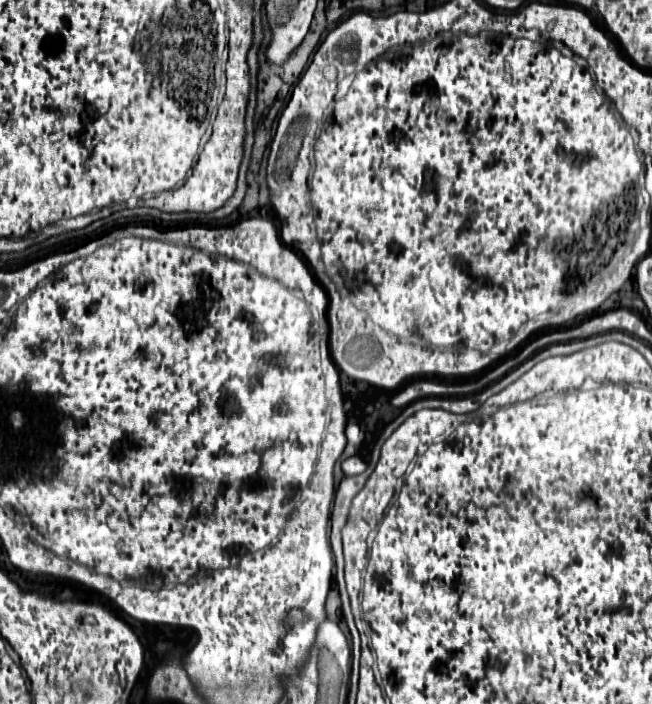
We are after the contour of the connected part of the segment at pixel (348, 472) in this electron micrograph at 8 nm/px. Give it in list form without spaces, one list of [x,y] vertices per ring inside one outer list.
[[[350,456],[342,462],[342,472],[344,476],[356,476],[366,470],[366,462],[360,456]]]

